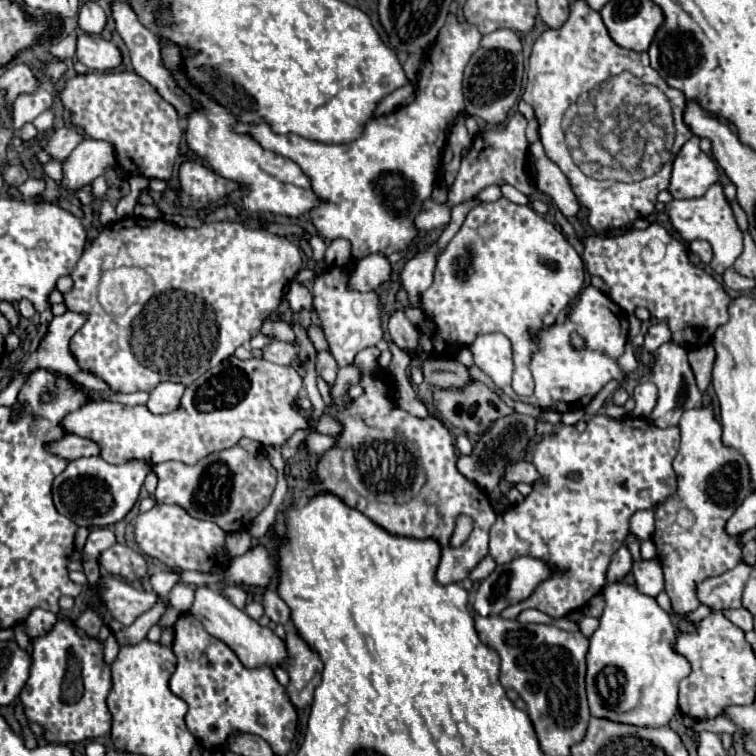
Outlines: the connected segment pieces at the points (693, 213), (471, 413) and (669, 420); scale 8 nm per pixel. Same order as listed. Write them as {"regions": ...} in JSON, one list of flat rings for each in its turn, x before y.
{"regions":[[[720,182,712,184,708,188,708,192,702,196,702,198,694,198,694,200,672,200,670,202,670,208,666,204,666,210,668,210,668,216,672,220,672,226,680,232,680,236,686,240,686,242,692,242,696,238,702,238,702,240,708,240,712,250,714,250,714,258,712,258,712,270,722,274,726,268,730,268,736,258,740,256,742,252,742,230,738,228,736,220,734,220,734,214,732,214,732,208,724,196,724,188]],[[474,382,464,390,436,390,434,402,442,420,474,434,486,432,496,418,512,414,512,408,508,408,498,394,482,382]],[[672,342,662,344,654,356,656,356,656,362,652,368,652,382,658,386,658,404,650,414,650,422,656,424,658,428,668,428,680,422,680,416,684,410,698,408,702,404,702,392,694,382,694,374,690,370,686,350,682,346]]]}

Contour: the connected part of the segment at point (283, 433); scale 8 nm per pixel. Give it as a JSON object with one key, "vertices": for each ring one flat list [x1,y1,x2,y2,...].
{"vertices":[[230,356,216,368,204,372,198,380,186,386,180,406,170,414,152,414,144,404,124,406,120,402,88,402,76,412,64,418,64,428,70,434,90,438,102,446,102,458,110,464,122,464,128,460,146,460,150,464,160,464,168,460,178,460,184,464,198,464,204,456,212,452,220,452,238,444,240,438,258,440,264,446,282,446,298,428,306,426,308,416,292,408,292,400,302,390,302,376,292,366,278,366,268,360,252,358,240,360]]}

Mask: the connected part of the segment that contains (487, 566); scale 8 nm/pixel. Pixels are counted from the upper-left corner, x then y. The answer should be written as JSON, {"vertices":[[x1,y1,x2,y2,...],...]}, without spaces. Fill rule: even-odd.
{"vertices":[[486,556,472,572,470,572,470,580,472,582,476,582,476,580,484,580,492,570,494,570,494,566,496,566,496,562,494,560,490,560,490,556]]}

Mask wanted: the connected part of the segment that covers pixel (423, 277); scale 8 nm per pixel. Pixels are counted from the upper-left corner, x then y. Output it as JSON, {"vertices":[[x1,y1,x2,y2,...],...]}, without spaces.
{"vertices":[[432,242,424,250,420,250,416,256,412,256,400,274,402,284,410,294,410,304,416,308,420,306,418,294,432,286,436,256,438,256,438,244]]}

